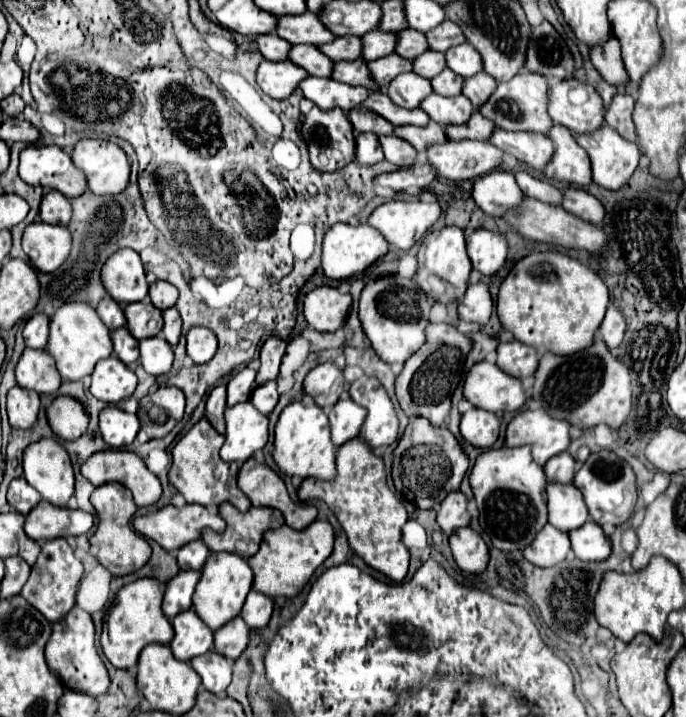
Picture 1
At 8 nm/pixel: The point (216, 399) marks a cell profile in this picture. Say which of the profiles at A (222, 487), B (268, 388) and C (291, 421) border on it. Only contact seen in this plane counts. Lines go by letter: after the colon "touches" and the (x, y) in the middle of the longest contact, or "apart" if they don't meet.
A: touches (213, 426)
B: apart
C: apart

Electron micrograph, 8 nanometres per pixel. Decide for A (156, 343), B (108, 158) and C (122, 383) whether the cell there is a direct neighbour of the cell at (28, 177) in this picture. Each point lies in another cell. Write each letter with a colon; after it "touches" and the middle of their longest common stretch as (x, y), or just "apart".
A: apart
B: touches (82, 171)
C: apart

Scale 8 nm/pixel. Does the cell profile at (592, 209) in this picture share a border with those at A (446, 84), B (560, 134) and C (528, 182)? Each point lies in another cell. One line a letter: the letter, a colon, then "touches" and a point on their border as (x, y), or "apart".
A: apart
B: touches (570, 184)
C: touches (562, 195)

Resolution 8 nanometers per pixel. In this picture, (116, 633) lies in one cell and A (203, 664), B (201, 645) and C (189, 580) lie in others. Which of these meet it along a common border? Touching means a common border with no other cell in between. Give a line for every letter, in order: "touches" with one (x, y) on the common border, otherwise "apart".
A: apart
B: touches (173, 630)
C: touches (161, 605)

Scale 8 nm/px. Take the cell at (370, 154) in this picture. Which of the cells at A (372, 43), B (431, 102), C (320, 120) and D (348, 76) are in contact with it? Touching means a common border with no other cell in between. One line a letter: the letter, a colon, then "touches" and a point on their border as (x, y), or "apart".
A: apart
B: apart
C: touches (354, 147)
D: apart

